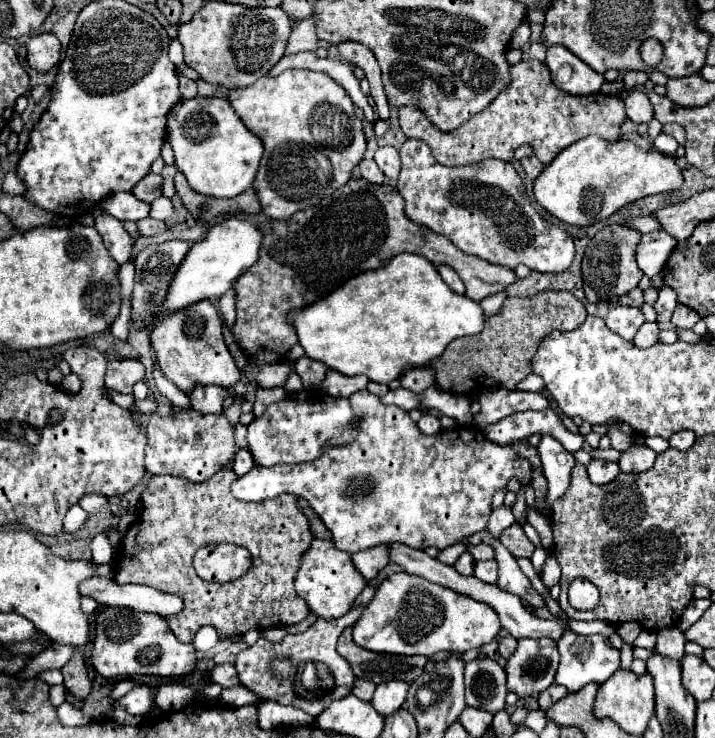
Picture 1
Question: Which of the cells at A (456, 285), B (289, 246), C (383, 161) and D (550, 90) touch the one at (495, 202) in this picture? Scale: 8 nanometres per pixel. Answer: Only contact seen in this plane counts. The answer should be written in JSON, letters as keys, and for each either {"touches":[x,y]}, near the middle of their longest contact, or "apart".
{"A":"apart","B":{"touches":[447,237]},"C":{"touches":[400,164]},"D":{"touches":[454,166]}}

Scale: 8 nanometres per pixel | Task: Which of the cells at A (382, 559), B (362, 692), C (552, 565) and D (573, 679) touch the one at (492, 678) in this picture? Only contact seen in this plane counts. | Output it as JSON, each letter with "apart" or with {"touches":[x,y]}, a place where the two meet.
{"A":"apart","B":"apart","C":"apart","D":"apart"}

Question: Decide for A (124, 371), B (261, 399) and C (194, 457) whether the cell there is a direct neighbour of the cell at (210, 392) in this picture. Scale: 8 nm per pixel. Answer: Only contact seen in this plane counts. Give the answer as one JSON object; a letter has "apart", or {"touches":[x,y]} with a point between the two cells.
{"A":"apart","B":"apart","C":{"touches":[204,412]}}

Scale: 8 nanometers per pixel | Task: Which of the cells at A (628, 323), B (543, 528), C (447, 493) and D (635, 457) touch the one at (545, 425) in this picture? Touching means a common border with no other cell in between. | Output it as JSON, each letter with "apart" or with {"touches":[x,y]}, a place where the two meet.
{"A":"apart","B":"apart","C":{"touches":[492,441]},"D":"apart"}

